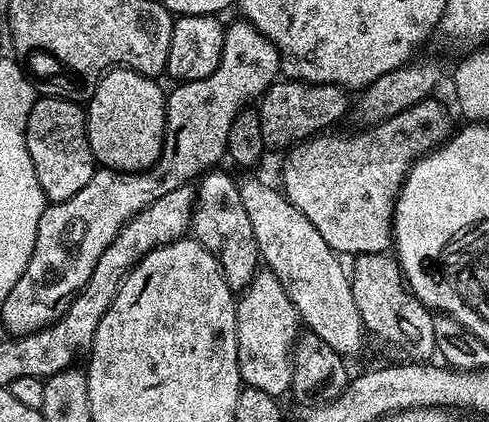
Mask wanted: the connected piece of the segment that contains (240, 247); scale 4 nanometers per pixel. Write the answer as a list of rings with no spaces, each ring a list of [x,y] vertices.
[[[219,170],[206,172],[194,188],[195,209],[191,212],[190,234],[217,256],[232,293],[242,293],[260,270],[259,246],[253,237],[253,225],[249,225],[249,213],[245,213],[245,204],[241,202],[239,183]]]

